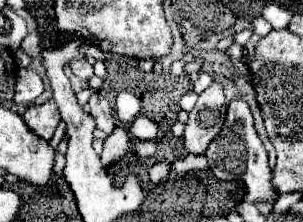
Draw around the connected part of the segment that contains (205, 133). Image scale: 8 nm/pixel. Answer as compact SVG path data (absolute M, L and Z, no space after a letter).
M213 82L207 88L195 108L189 112L189 122L185 124L183 146L187 154L205 154L215 134L221 130L227 112L227 100L223 96L221 84Z

